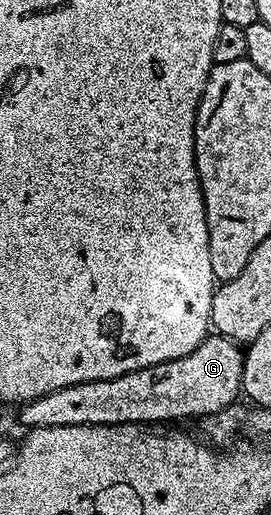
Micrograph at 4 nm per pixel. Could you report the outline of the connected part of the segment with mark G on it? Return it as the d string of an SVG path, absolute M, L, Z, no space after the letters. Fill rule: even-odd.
M209 333L208 337L194 348L194 352L186 352L186 356L178 356L178 360L166 360L162 364L154 364L146 368L138 368L134 372L126 372L122 376L114 376L110 380L94 380L82 384L70 384L70 388L58 388L58 392L46 392L46 396L38 396L38 400L23 403L19 407L20 422L24 428L62 428L63 426L126 426L129 424L176 424L179 418L197 418L203 420L210 414L217 414L241 397L244 381L245 351L230 338L223 338L218 333Z

